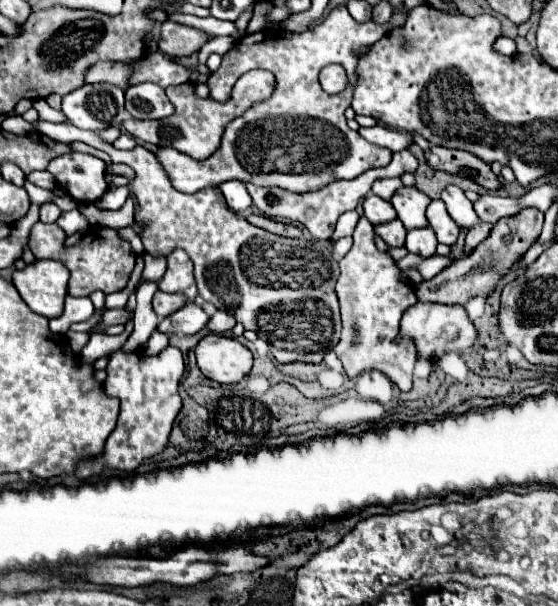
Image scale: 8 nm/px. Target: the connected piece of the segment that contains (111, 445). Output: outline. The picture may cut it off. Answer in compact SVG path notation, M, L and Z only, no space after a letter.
M169 346L155 356L147 356L139 352L123 352L117 350L109 356L107 378L101 384L107 396L121 400L121 416L117 420L117 428L105 442L103 454L95 458L81 460L75 466L75 476L85 480L101 474L105 468L115 468L123 472L133 472L145 458L151 458L163 452L169 444L171 428L181 412L181 396L179 396L179 380L185 374L185 360L179 348Z

